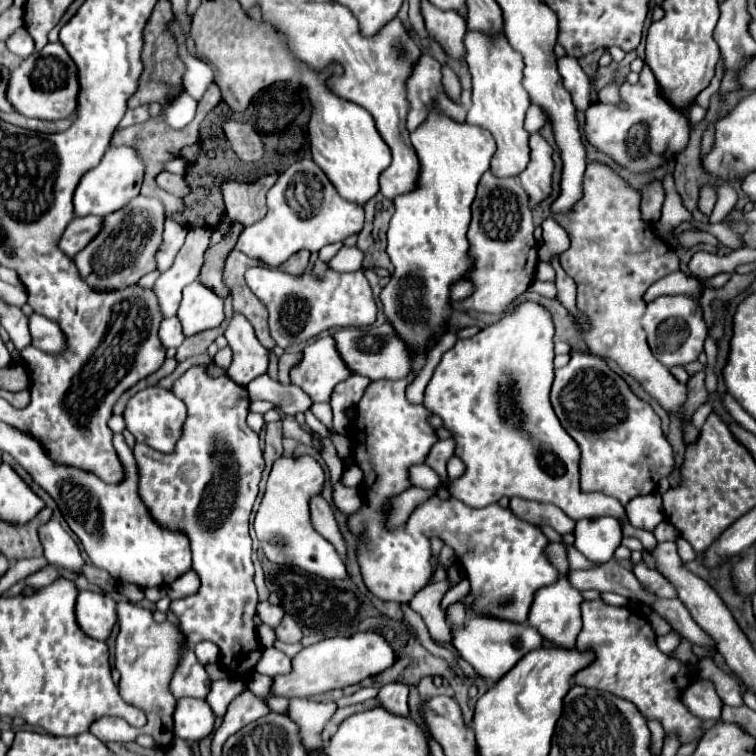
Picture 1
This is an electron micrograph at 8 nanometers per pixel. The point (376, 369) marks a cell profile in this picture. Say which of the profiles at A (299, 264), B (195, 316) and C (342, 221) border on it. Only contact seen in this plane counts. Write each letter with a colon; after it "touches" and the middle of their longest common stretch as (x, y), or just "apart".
A: apart
B: apart
C: apart

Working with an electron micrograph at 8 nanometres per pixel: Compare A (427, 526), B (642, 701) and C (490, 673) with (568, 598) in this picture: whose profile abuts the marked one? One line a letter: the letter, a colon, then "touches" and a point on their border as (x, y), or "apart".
A: touches (546, 584)
B: touches (581, 622)
C: touches (535, 628)

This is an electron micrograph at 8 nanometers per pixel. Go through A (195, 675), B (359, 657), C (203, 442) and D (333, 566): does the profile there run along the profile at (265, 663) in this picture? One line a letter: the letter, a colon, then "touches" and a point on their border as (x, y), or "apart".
A: apart
B: touches (288, 672)
C: touches (259, 659)
D: apart

